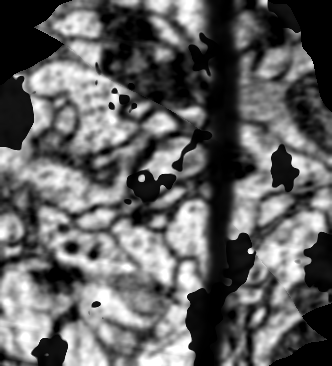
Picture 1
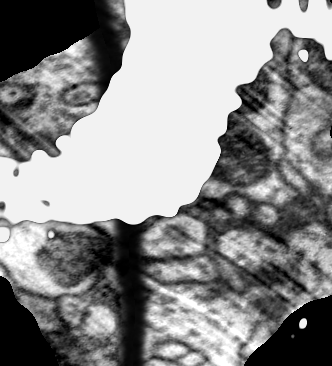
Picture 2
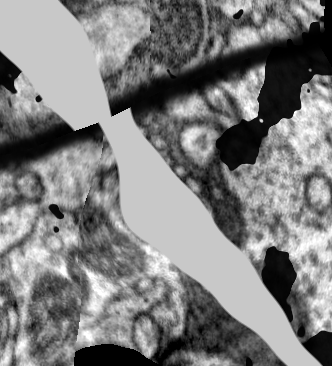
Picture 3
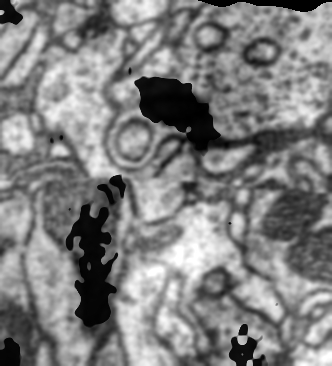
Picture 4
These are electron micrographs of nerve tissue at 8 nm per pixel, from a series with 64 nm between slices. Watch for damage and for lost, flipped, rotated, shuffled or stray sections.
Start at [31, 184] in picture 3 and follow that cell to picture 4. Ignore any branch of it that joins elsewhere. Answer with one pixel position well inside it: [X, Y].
[216, 282]

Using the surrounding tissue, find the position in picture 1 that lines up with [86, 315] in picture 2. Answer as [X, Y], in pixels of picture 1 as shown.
[4, 245]

